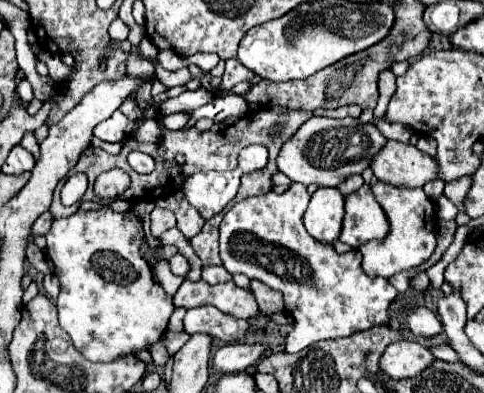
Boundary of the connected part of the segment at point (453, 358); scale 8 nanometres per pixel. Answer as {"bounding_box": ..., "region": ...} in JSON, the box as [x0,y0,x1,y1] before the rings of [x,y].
{"bounding_box":[430,344,460,362],"region":[[[440,344],[440,346],[436,346],[436,348],[430,348],[430,352],[436,356],[436,358],[440,358],[440,360],[446,360],[446,362],[460,362],[458,358],[458,354],[456,352],[452,352],[452,348],[448,348],[448,344]]]}

